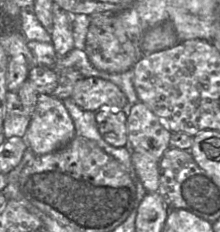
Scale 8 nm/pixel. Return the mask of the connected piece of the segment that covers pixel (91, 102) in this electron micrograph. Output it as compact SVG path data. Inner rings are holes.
M100 77L82 78L73 89L71 99L83 110L123 108L128 99L118 86Z

